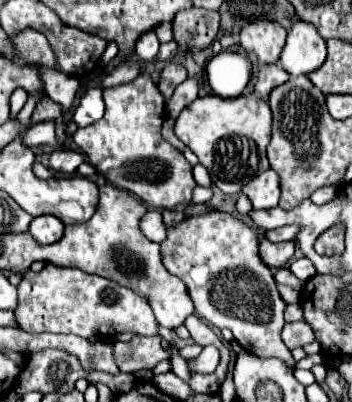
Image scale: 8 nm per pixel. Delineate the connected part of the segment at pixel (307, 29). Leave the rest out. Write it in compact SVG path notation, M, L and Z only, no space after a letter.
M297 21L287 35L287 43L281 51L281 67L297 77L319 69L327 57L327 45L313 23Z

